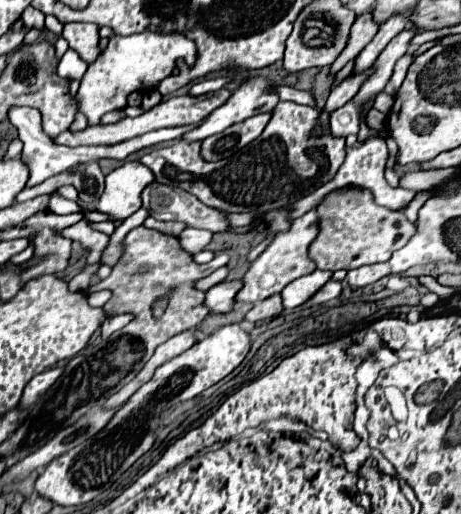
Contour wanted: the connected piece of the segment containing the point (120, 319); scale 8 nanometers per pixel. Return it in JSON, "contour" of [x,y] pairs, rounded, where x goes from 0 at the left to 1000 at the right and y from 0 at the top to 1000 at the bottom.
{"contour":[[[249,613],[249,617],[232,617],[219,632],[219,656],[236,656],[241,648],[258,644],[262,636],[271,636],[280,625],[289,621],[289,613]]]}

